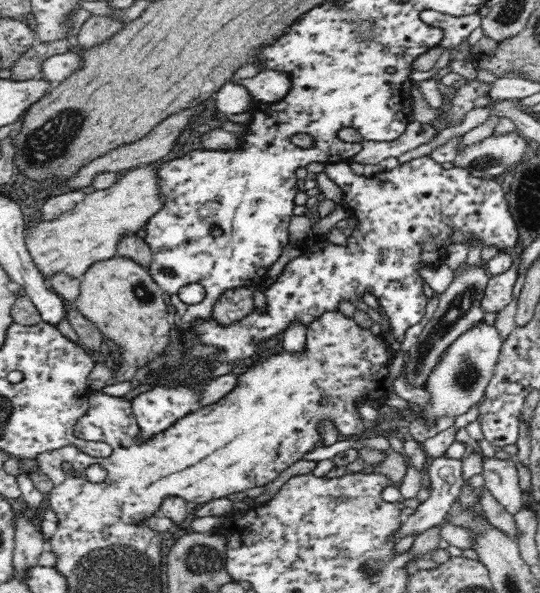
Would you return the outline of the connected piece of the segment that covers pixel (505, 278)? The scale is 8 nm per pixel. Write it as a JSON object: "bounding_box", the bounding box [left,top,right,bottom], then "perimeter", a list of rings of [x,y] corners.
{"bounding_box":[481,259,519,314],"perimeter":[[[519,259],[500,275],[490,277],[485,286],[483,298],[481,298],[481,308],[484,314],[500,312],[512,301],[513,284],[517,278],[517,264],[519,264]]]}

